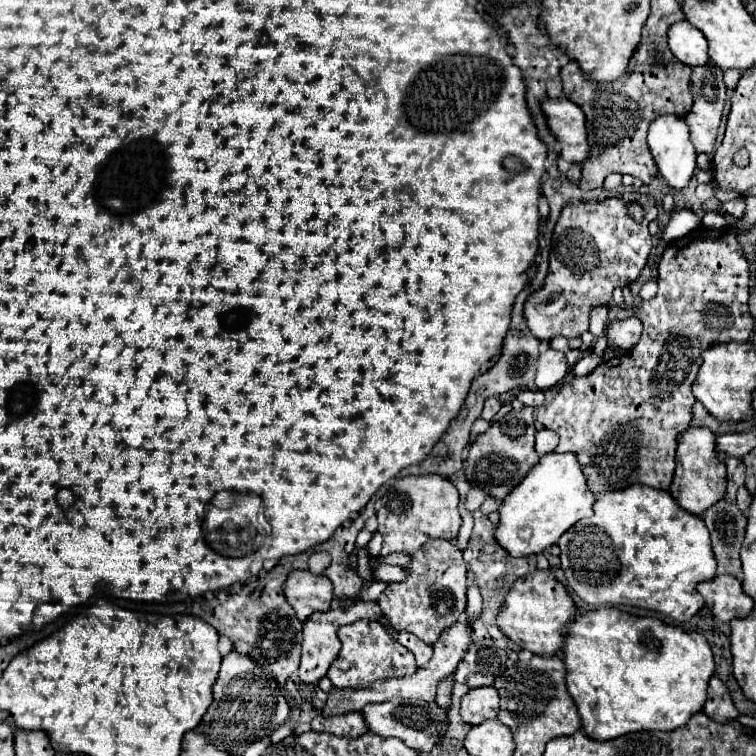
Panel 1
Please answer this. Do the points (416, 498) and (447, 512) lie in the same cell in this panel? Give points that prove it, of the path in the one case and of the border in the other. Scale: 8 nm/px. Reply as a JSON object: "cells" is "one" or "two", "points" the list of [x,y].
{"cells":"one","points":[[428,498]]}

